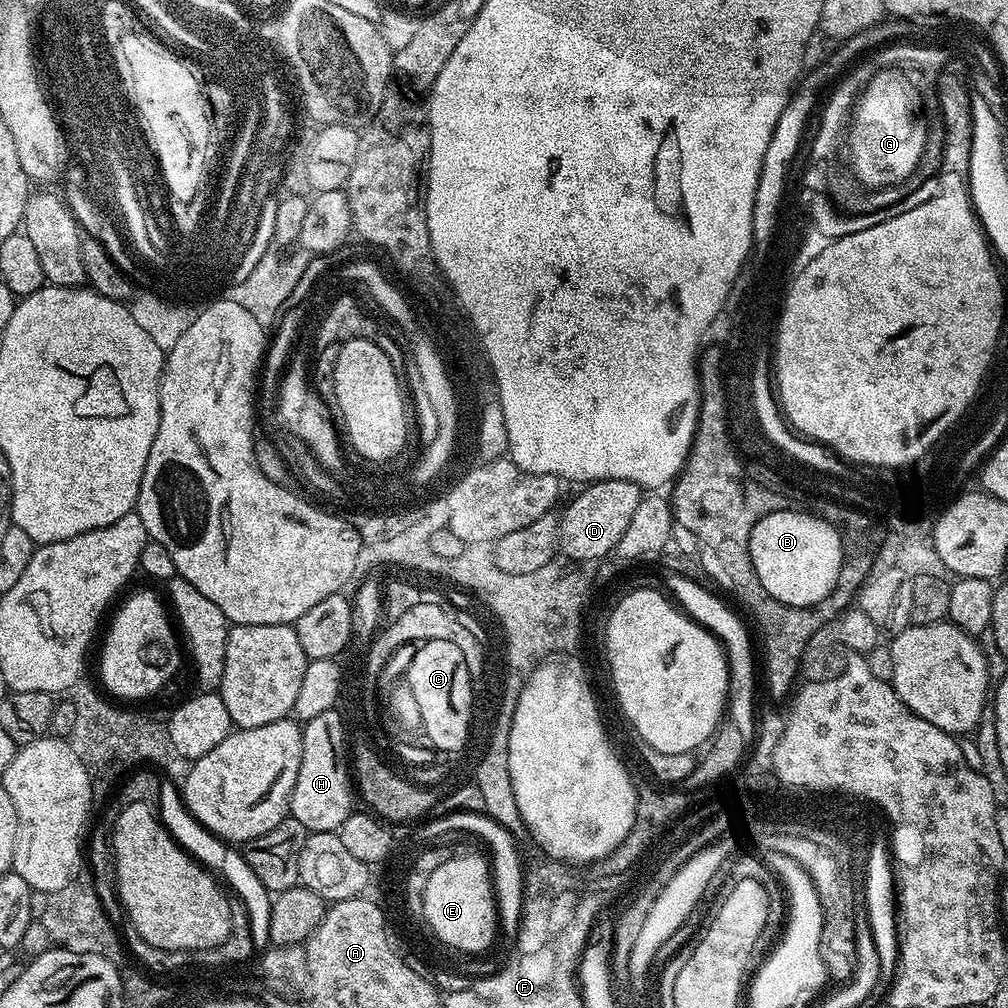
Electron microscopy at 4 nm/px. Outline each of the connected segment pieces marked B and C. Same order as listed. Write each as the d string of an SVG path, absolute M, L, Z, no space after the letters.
M779 511L766 514L754 526L754 530L750 534L750 542L748 543L748 553L752 559L754 570L758 574L758 582L762 582L762 586L772 595L775 600L782 602L786 606L794 606L795 608L815 608L818 602L822 602L822 598L829 596L834 590L835 583L838 582L838 574L842 565L844 565L844 542L842 532L835 523L823 518L823 516L813 515L806 511Z
M442 639L423 641L417 647L406 675L406 683L418 701L420 728L428 735L427 743L440 754L446 754L449 748L456 748L458 742L463 740L469 694L465 672L466 660L458 646Z

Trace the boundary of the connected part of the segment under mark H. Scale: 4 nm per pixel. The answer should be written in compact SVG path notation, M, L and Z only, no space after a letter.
M318 714L318 718L307 721L302 731L302 762L298 766L298 778L294 782L292 797L288 803L290 814L302 826L306 826L309 832L334 832L346 822L346 818L352 815L352 792L354 796L354 780L350 775L350 752L344 749L344 728L346 721L335 715Z

